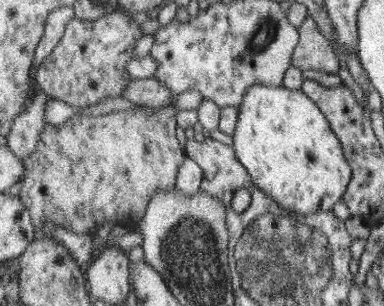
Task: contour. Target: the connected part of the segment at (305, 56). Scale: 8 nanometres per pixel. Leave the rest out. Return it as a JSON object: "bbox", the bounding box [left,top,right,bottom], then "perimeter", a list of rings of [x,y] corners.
{"bbox":[292,16,343,73],"perimeter":[[[308,16],[297,31],[299,40],[293,51],[292,66],[301,71],[316,69],[324,73],[340,73],[343,64],[336,56],[332,42],[320,33],[312,17]]]}

